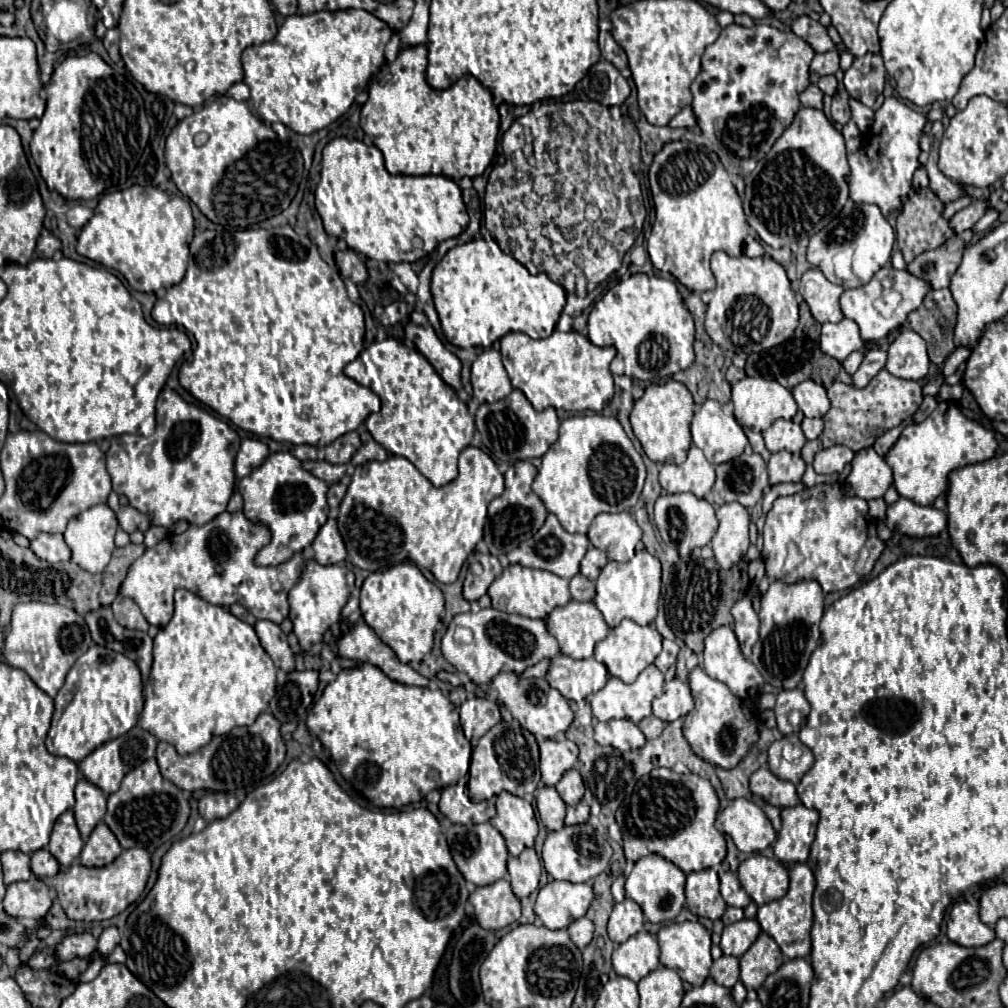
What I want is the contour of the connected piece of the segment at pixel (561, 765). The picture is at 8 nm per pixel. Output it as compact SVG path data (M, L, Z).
M541 740L539 742L539 750L541 750L541 762L539 762L539 770L541 770L541 780L547 786L555 786L559 782L559 778L571 770L577 762L577 744L565 740Z

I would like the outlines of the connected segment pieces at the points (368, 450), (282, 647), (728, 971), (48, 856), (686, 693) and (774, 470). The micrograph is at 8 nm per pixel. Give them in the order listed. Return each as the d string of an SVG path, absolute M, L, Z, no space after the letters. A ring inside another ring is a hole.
M363 424L357 428L357 432L359 432L359 436L361 436L361 448L359 448L359 450L353 454L353 458L351 458L351 464L353 464L353 466L359 466L359 464L369 462L369 460L387 460L389 452L387 452L381 444L377 444L377 442L373 440L373 436L367 432L367 428L365 428Z
M257 620L255 632L259 636L259 642L261 642L263 650L273 658L277 668L281 668L285 672L295 670L295 654L287 644L287 636L283 634L283 630L275 622Z
M721 956L711 966L711 978L725 988L733 988L739 980L739 960L735 956Z
M41 848L31 854L31 870L37 876L51 878L59 870L59 862L53 858L53 854L47 848Z
M673 678L665 684L663 694L653 700L653 714L663 722L673 722L693 710L693 696L687 682Z
M781 450L771 456L767 468L769 468L769 484L773 486L779 482L801 482L807 464L801 458L801 454Z

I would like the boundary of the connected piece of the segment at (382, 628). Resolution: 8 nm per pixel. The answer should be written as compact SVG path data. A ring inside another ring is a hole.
M397 564L385 572L373 572L361 586L361 614L367 626L397 654L403 664L421 662L433 648L433 634L443 612L443 592L429 582L415 564Z

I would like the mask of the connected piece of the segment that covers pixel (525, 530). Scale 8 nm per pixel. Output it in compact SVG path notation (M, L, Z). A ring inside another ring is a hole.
M519 460L513 466L509 466L509 470L505 472L505 492L499 498L491 500L487 510L487 524L483 532L483 540L493 556L501 556L515 550L521 542L529 540L543 526L547 518L547 510L531 490L531 482L535 476L537 476L537 468L529 460Z

